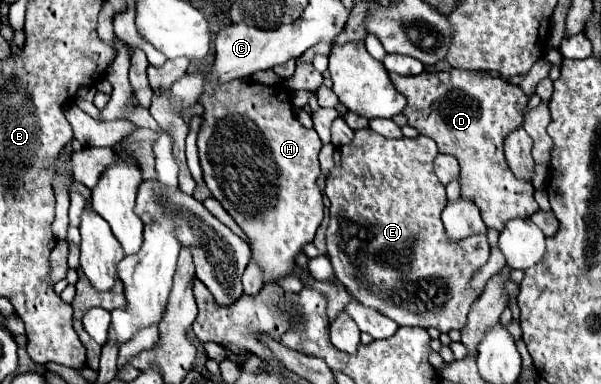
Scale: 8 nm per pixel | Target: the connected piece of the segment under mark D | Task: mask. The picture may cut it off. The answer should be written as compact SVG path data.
M451 69L447 73L423 71L413 77L389 73L389 77L397 91L407 97L403 113L409 119L409 125L421 135L431 137L437 143L439 153L457 157L461 165L461 195L479 207L487 227L501 231L509 219L529 219L539 211L533 197L533 183L517 179L503 153L507 133L523 125L521 109L527 103L527 97L523 97L523 91L517 85L509 85L505 79L491 77L485 71L463 69Z

